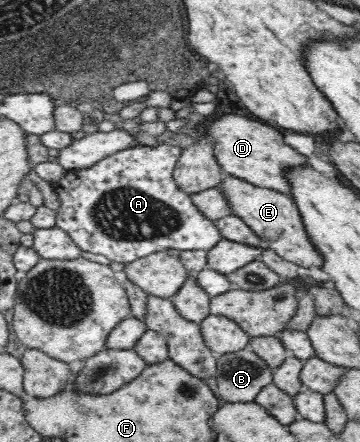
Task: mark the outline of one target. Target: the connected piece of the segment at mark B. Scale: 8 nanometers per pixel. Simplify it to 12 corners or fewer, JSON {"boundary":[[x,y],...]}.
{"boundary":[[248,344],[217,357],[218,393],[254,402],[274,371]]}

